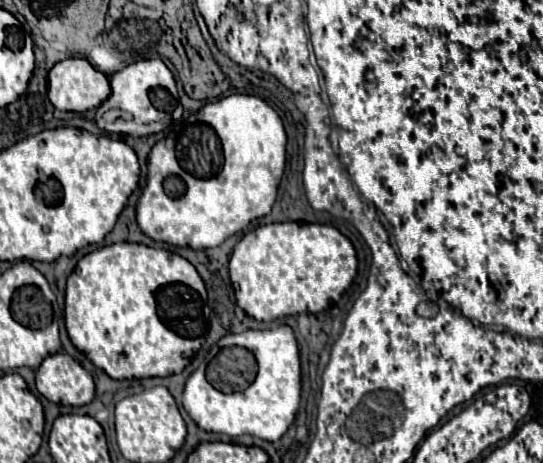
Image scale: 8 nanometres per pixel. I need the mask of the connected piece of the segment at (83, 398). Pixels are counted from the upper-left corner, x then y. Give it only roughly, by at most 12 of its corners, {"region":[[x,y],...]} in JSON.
{"region":[[66,352],[46,356],[36,388],[50,402],[84,406],[92,376]]}

